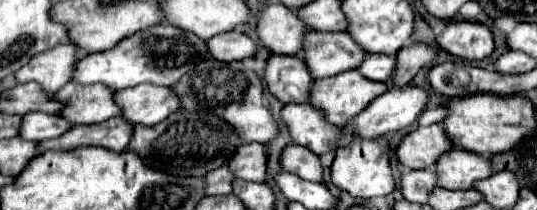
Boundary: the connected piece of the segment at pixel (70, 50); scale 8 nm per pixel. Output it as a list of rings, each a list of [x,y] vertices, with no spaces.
[[[72,43],[56,45],[54,49],[34,55],[26,67],[20,67],[16,71],[16,81],[18,83],[36,81],[46,93],[54,95],[72,79],[74,61],[78,61],[78,57],[76,47]]]

